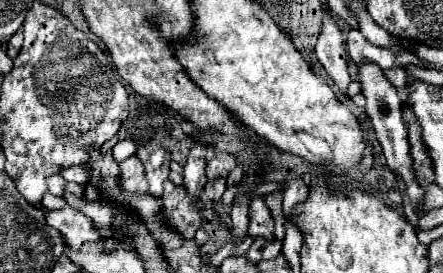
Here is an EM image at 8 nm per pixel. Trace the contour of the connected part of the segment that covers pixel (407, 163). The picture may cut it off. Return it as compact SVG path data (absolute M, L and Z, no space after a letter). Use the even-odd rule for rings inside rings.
M364 61L360 67L360 83L362 83L362 89L364 89L364 97L366 97L366 113L372 121L372 127L376 131L376 137L382 145L382 151L386 155L386 163L388 167L394 171L394 173L400 173L402 179L406 181L408 185L408 195L412 199L412 205L414 209L418 207L418 201L422 199L422 187L416 183L416 177L414 177L414 169L412 169L412 157L410 157L410 145L408 145L408 131L406 131L406 125L402 121L402 101L398 97L398 91L396 87L384 77L384 71L374 65L374 63L368 63Z

